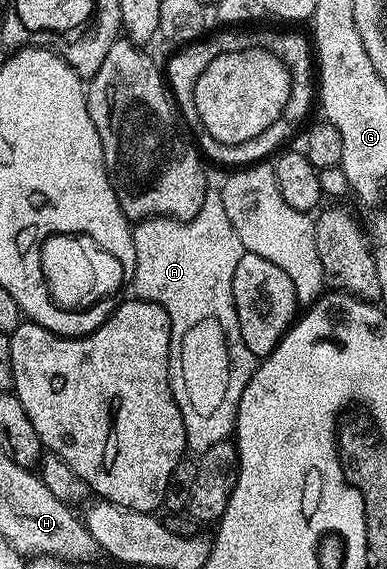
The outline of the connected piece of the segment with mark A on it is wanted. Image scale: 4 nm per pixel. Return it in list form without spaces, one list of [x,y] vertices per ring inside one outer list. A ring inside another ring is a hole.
[[[215,191],[208,192],[201,211],[197,211],[193,219],[174,221],[172,217],[149,217],[138,222],[131,234],[135,248],[134,296],[140,301],[156,301],[169,315],[171,390],[187,428],[188,450],[198,455],[213,447],[213,443],[232,436],[241,395],[255,374],[257,358],[245,347],[245,339],[241,339],[233,299],[233,271],[237,271],[237,263],[245,250],[241,239],[237,239],[237,231],[233,231],[233,223],[229,223],[229,215],[225,215],[225,203]]]

